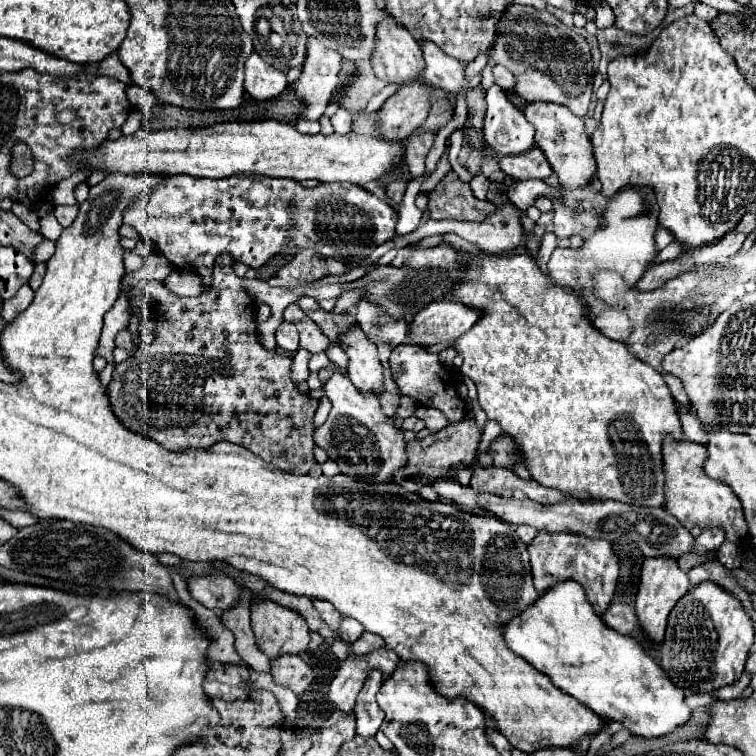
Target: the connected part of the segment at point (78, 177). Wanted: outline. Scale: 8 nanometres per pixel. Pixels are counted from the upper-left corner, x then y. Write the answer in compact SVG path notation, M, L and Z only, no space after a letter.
M78 170L73 173L67 179L63 179L57 183L53 190L53 204L57 205L77 205L77 201L74 197L75 187L86 182L89 177L89 173L85 170Z

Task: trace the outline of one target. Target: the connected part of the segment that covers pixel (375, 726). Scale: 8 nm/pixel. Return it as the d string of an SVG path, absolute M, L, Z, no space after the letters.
M371 669L363 689L359 691L357 705L355 705L355 719L357 719L357 735L359 737L375 737L383 723L383 711L379 709L375 695L383 683L383 675L377 669Z

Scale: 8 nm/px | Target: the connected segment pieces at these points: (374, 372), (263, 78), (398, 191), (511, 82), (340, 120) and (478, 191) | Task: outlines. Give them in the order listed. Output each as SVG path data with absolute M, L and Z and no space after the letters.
M355 325L349 335L341 337L341 347L349 355L349 379L363 395L381 397L383 389L383 367L379 363L377 347L363 335L361 327Z
M253 53L245 65L245 91L255 101L269 101L279 97L287 87L287 79L281 71L267 65L259 53Z
M397 179L393 183L387 185L387 197L391 199L391 205L397 209L401 199L403 199L403 193L405 193L405 179Z
M495 65L495 67L493 67L493 75L495 75L495 83L497 83L503 91L513 91L513 87L515 87L515 77L513 77L513 73L509 73L509 69L505 69L503 65Z
M341 107L337 111L337 115L331 117L331 123L334 125L335 131L340 134L347 134L350 131L351 113Z
M477 175L477 177L473 177L469 185L471 185L471 191L473 191L473 195L475 195L477 199L487 199L485 195L487 195L487 189L489 189L491 181L489 181L485 175Z

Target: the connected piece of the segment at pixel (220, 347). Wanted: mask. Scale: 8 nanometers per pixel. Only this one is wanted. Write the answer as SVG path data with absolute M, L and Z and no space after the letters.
M228 253L216 259L214 287L203 291L199 297L167 297L167 327L161 321L149 353L137 353L131 359L115 365L109 385L113 413L119 417L125 429L151 437L169 451L199 449L211 447L219 441L229 441L243 445L257 457L265 459L267 463L275 463L287 473L305 475L315 465L313 417L319 401L299 393L291 379L291 355L261 347L253 317L253 299L247 295L242 278L228 268L235 262L232 259Z

